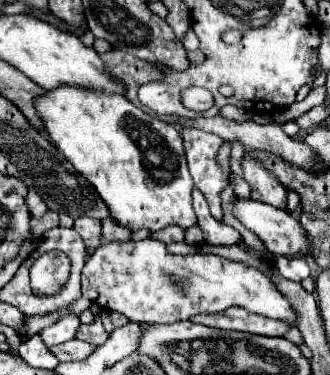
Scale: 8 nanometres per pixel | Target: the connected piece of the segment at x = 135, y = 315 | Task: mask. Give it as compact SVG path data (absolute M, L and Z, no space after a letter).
M78 218L74 230L82 236L86 248L94 248L82 268L82 298L104 310L124 314L132 322L176 322L196 314L224 312L230 306L244 306L250 312L268 318L296 322L296 314L274 284L244 262L228 260L218 254L170 254L166 244L156 238L138 242L102 242L102 224L94 218Z

